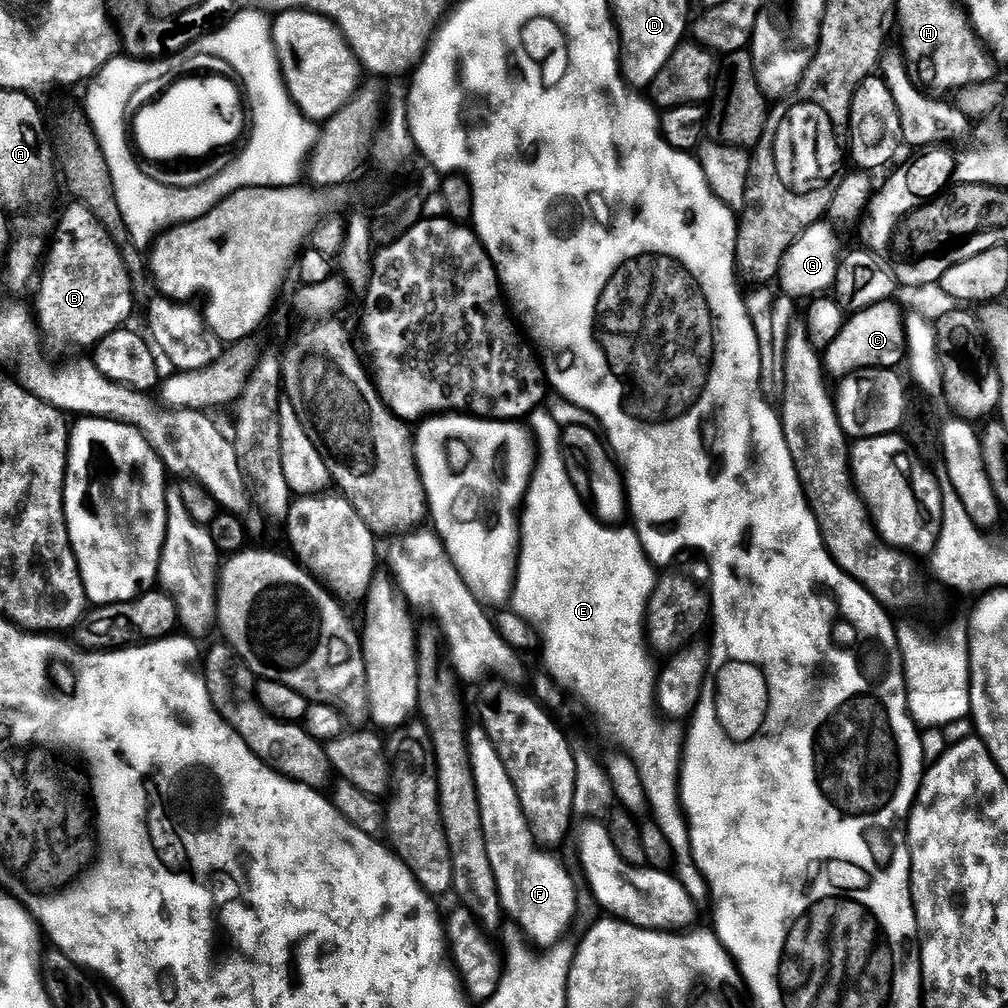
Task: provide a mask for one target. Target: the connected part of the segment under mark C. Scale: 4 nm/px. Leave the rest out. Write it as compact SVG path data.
M885 302L857 311L845 323L842 334L838 334L838 338L834 338L834 342L827 345L822 359L829 377L852 376L863 368L899 369L905 363L907 351L904 316L892 302Z

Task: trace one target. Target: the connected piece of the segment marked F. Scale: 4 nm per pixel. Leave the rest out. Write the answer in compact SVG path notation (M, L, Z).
M469 727L466 732L468 754L472 759L472 773L482 810L486 850L490 850L490 866L494 866L500 900L504 903L505 913L516 919L517 926L538 947L544 948L540 950L555 949L576 920L576 884L564 869L563 862L538 843L498 750L492 745L485 728L475 727Z

